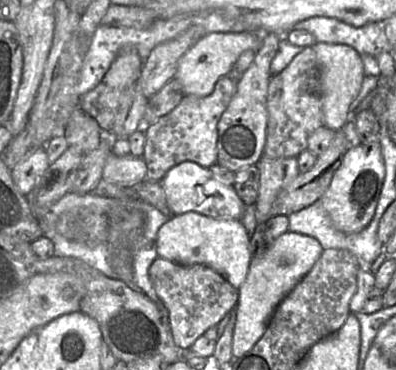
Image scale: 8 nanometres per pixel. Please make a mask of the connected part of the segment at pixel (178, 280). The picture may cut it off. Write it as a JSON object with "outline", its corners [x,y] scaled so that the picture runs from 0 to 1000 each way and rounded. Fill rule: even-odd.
{"outline":[[[399,692],[376,724],[376,749],[427,843],[439,924],[460,943],[477,943],[495,916],[533,881],[545,881],[601,819],[601,781],[515,714],[457,716]]]}

